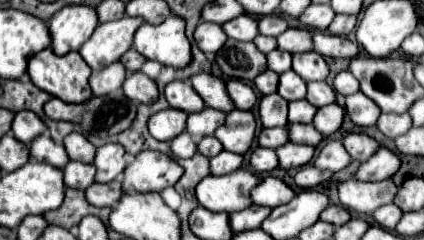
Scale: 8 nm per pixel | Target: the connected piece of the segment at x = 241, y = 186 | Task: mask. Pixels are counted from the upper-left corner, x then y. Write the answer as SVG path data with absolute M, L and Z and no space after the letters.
M236 169L228 175L208 175L196 185L198 203L210 211L240 211L250 207L250 189L260 177L246 169Z

